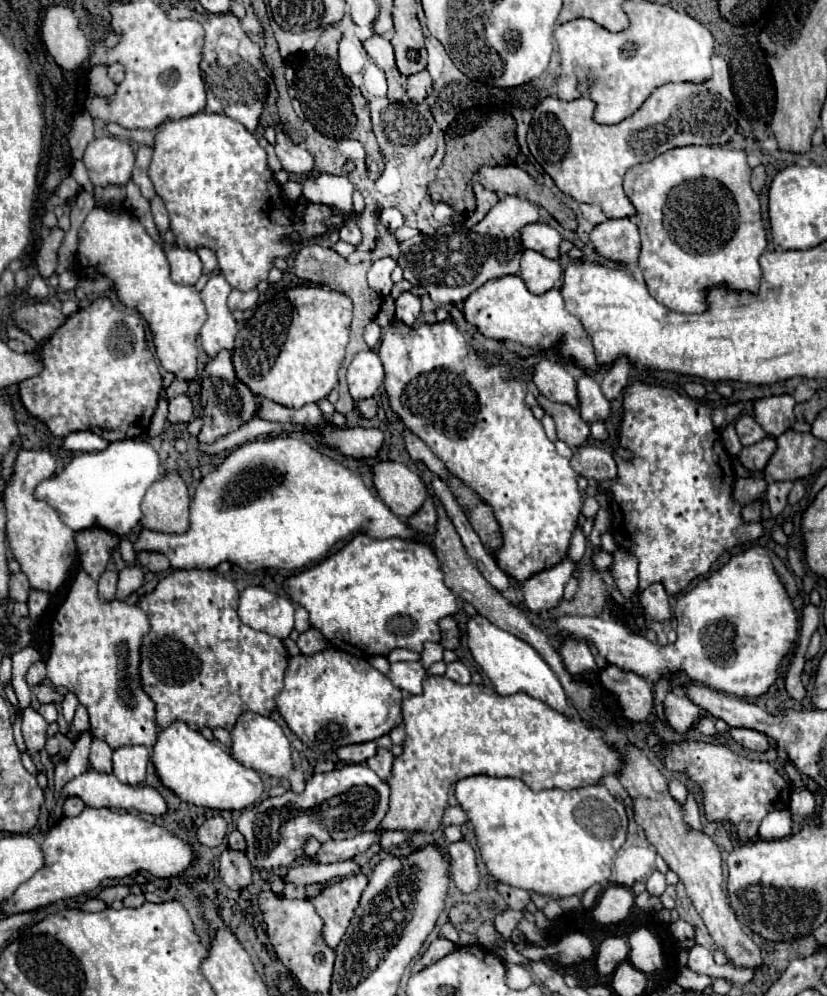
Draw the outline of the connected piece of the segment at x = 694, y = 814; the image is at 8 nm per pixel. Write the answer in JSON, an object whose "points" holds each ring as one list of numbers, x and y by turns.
{"points":[[693,792,687,794,687,800,683,804,685,808,685,820,691,828,701,828,701,820,699,820,699,804,697,804,697,798]]}

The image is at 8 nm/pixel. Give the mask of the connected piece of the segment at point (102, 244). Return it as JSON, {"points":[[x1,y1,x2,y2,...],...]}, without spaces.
{"points":[[93,208,81,230,77,262,83,270,95,268,95,276,109,276,115,282,119,300,137,308,149,322,153,344,161,366,177,380,193,382,197,378,197,334,207,318,203,300,195,286,175,284,169,276,169,264,159,244,151,240,141,222,129,212,115,212,111,208]]}

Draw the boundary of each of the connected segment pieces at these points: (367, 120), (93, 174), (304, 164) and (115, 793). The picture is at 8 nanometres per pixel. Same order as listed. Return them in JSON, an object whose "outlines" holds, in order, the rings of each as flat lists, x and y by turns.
{"outlines":[[[327,26,323,30,315,50,311,50,309,54,301,54,301,56,293,58,295,60,293,68,295,68,297,98,305,106,309,106,311,110,317,112,317,116,319,116,317,130,323,136,327,136,327,138,353,138,353,140,359,140,363,144,363,148,367,150,369,178,377,180,383,174,385,162,383,162,383,154,375,142,375,134,371,130,371,116,369,116,367,102,365,102,363,94,351,84,351,80,339,70,337,60,327,60,327,56,337,58,339,42,341,42,341,32,335,26]],[[95,138,83,156,83,164,95,186,125,186,131,178,135,154,129,144,109,138]],[[277,130,275,154,287,172,295,172,297,176,309,176,309,172,315,172,313,156,299,144,293,144,281,130]],[[87,770,81,776,73,778,71,782,67,782,61,790,59,800,65,802,67,798,81,798,85,802,85,806,91,808,123,808,123,810,137,810,137,812,147,812,153,816,165,816,167,814,167,802,165,796,149,784,123,784,115,774,105,774,105,772,97,772,97,770]]]}

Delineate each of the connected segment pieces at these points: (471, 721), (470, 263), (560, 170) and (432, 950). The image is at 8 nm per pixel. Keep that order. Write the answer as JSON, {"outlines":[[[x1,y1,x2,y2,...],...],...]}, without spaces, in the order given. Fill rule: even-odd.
{"outlines":[[[427,676,423,682,421,694,411,694,401,704,405,742,403,752,395,756,391,776,385,780,391,788,389,812,383,818,383,824,371,834,357,834,349,840,329,840,321,844,321,850,313,860,321,864,351,860,357,854,363,854,373,840,383,830,405,830,405,832,433,832,443,820,443,812,449,806,449,788,461,778,487,774,487,776,511,776,523,780,531,790,539,792,545,788,573,790,581,786,591,786,599,782,605,774,617,774,621,768,621,756,609,744,603,742,599,730,587,728,583,720,573,720,557,710,549,708,545,702,535,700,527,694,499,696,493,688,477,684,455,684,445,676]],[[505,196,467,232,457,232,455,226,443,226,433,236,417,234,401,242,401,256,397,262,403,268,403,278,413,286,425,288,435,304,465,302,485,282,519,272,519,258,523,254,519,228,537,220,537,206,519,196]],[[715,54,711,64,713,76,709,80,699,84,663,84,651,92,635,114,613,126,593,120,595,104,587,98,565,102,557,96,547,96,533,112,527,146,563,194,577,202,597,204,607,218,631,218,635,216,635,208,621,188,623,176,631,166,649,162,675,146,723,146,737,132,737,104,731,92,727,60]],[[437,938,437,940,433,940,431,946,427,948,427,952,413,964,413,972,421,972,423,968,435,964,435,962,441,960,443,956,447,956,453,948,455,948,455,946,453,946,449,940,445,940,445,938]]]}

